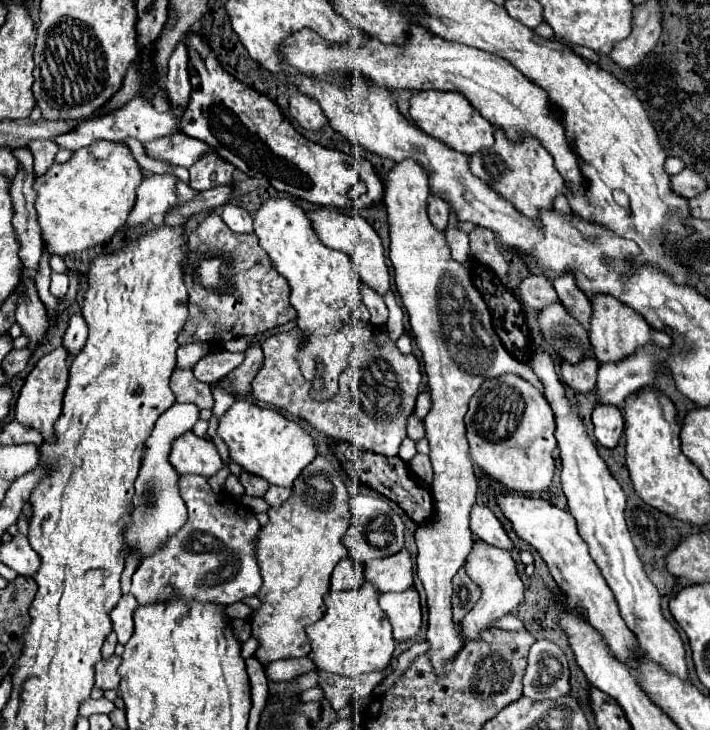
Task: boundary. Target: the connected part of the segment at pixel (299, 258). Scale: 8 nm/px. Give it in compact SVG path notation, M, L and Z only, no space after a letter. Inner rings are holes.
M274 198L266 200L260 210L254 216L254 234L258 238L258 244L268 252L268 256L274 262L274 268L288 280L292 292L290 292L290 304L296 308L296 326L304 336L304 348L300 348L296 360L300 364L300 372L308 382L322 380L322 390L316 390L314 396L318 400L328 400L334 398L338 392L338 376L342 374L344 368L348 368L348 356L352 352L352 344L346 340L346 334L350 330L350 314L356 310L360 304L360 278L356 268L352 268L352 260L338 250L332 250L324 246L318 236L314 234L306 212L290 202L288 198ZM316 360L322 360L322 370L316 368Z

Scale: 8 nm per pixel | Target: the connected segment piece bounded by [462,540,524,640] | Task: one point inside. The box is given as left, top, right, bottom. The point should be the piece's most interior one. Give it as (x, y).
(493, 569)

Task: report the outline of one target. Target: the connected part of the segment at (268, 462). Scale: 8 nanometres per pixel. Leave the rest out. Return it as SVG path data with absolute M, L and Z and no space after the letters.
M246 398L234 400L234 404L220 418L216 434L228 446L230 458L244 472L260 476L272 486L290 488L300 472L316 458L314 440L296 422L286 420L280 412L260 408Z

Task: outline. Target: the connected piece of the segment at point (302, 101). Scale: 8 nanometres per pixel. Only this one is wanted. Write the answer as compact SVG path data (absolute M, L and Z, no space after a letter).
M292 94L290 96L290 116L304 128L304 130L320 130L326 124L326 116L322 108L308 96Z

